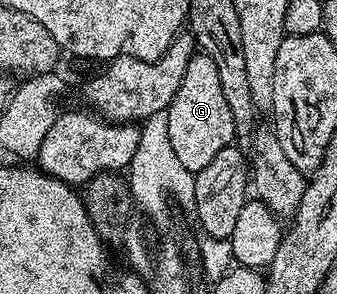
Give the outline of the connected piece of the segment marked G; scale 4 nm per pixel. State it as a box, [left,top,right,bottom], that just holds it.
[165,51,236,174]

